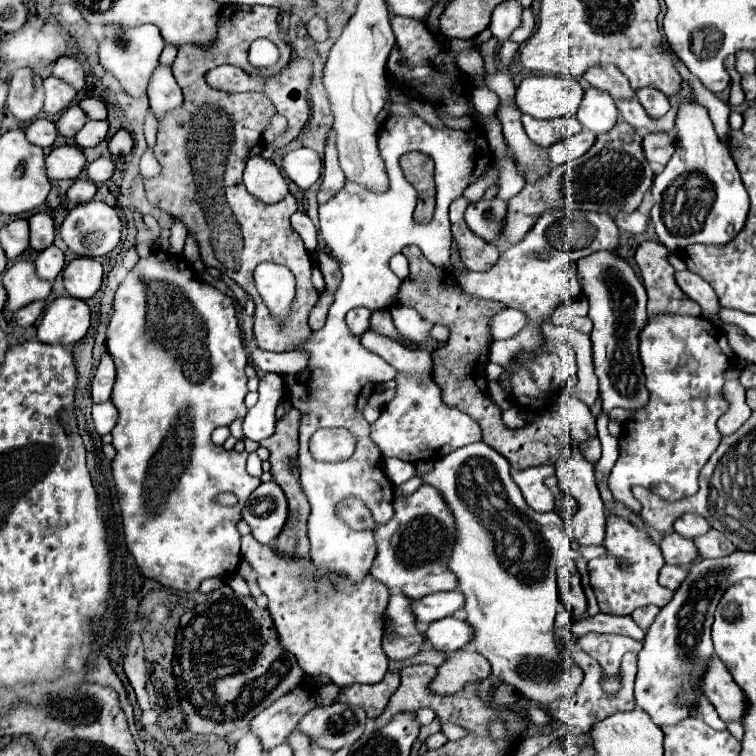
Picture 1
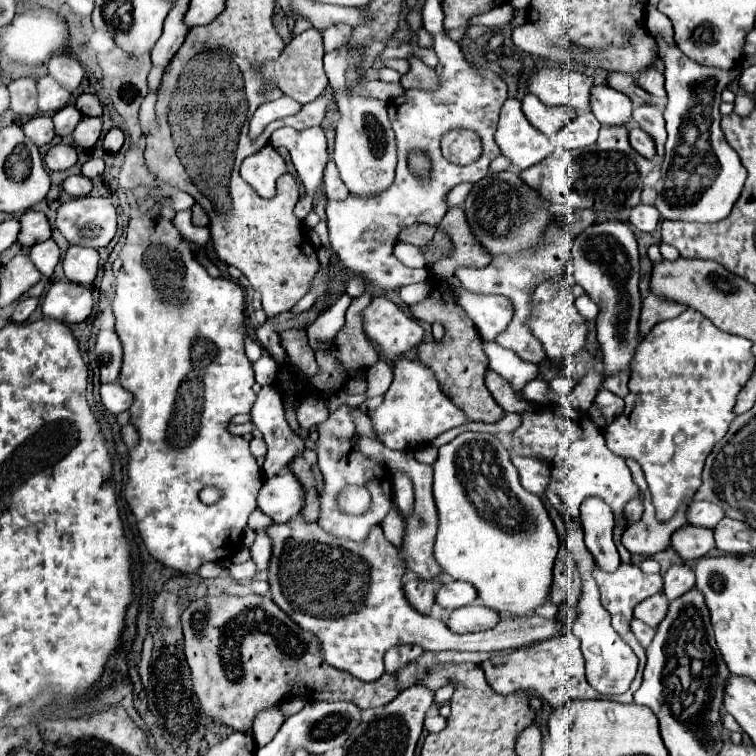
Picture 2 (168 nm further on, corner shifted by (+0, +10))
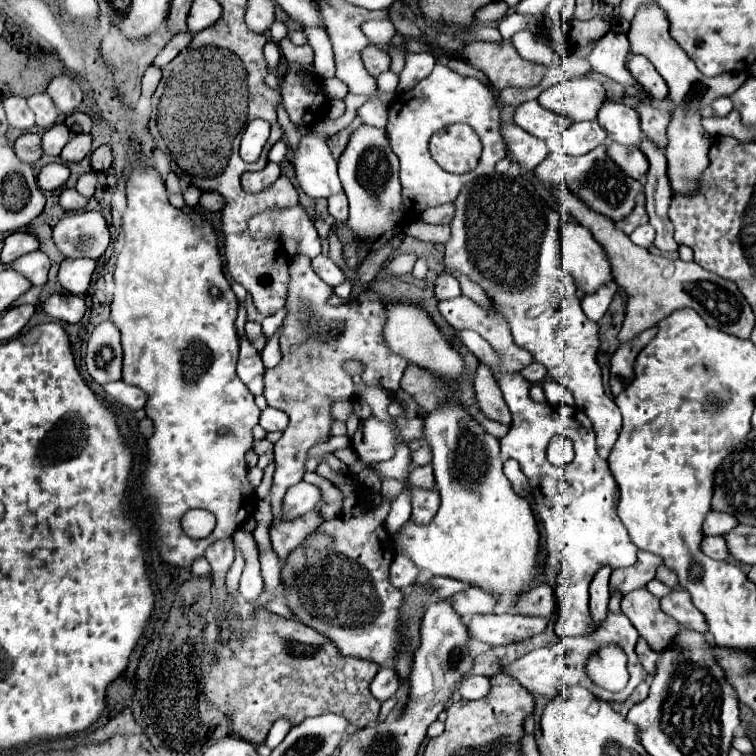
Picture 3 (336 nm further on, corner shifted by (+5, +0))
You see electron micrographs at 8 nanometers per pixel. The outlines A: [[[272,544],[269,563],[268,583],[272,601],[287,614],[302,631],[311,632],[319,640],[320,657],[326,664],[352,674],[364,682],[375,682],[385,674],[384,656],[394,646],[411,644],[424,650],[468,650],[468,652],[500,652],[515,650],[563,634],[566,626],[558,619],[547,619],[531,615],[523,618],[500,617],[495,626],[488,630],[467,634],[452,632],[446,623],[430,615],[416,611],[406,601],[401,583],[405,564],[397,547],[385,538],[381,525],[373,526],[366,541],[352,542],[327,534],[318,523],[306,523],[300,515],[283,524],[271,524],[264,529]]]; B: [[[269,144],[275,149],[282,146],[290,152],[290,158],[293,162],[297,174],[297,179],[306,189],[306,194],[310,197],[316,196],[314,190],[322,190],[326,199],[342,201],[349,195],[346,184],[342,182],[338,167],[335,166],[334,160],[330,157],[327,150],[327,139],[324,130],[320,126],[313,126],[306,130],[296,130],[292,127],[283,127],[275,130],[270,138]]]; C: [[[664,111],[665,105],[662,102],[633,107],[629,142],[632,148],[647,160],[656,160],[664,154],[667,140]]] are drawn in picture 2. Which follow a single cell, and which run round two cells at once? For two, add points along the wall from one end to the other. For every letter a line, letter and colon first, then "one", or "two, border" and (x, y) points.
A: one
B: two, border (330, 157), (324, 166), (321, 188)
C: two, border (632, 124), (636, 123), (650, 136), (658, 156)

